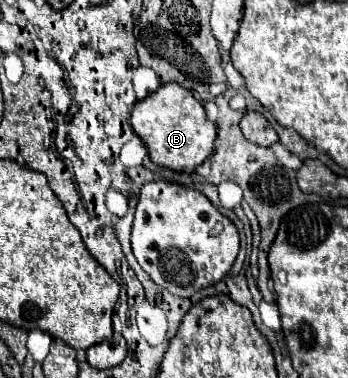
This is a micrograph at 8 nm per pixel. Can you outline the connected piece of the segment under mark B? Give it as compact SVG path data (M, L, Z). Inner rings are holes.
M168 82L148 98L136 102L130 114L130 124L134 132L146 142L150 160L174 172L190 174L214 152L216 140L214 122L208 120L200 100L196 100L190 90L182 88L176 82Z

